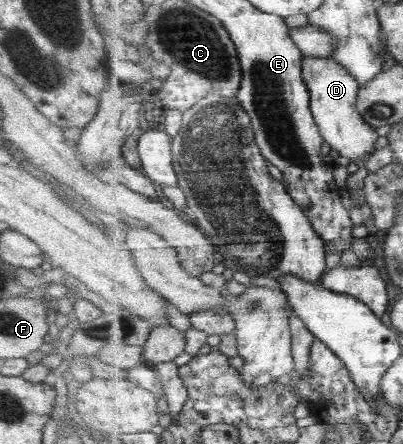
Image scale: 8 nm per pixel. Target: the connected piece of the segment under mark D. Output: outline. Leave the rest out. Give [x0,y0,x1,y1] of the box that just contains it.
[303,56,378,163]

